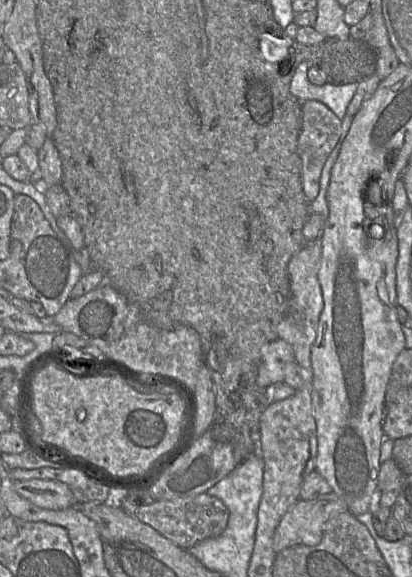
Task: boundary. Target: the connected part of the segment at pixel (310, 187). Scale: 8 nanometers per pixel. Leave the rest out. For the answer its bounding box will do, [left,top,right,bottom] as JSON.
[297,102,341,201]

